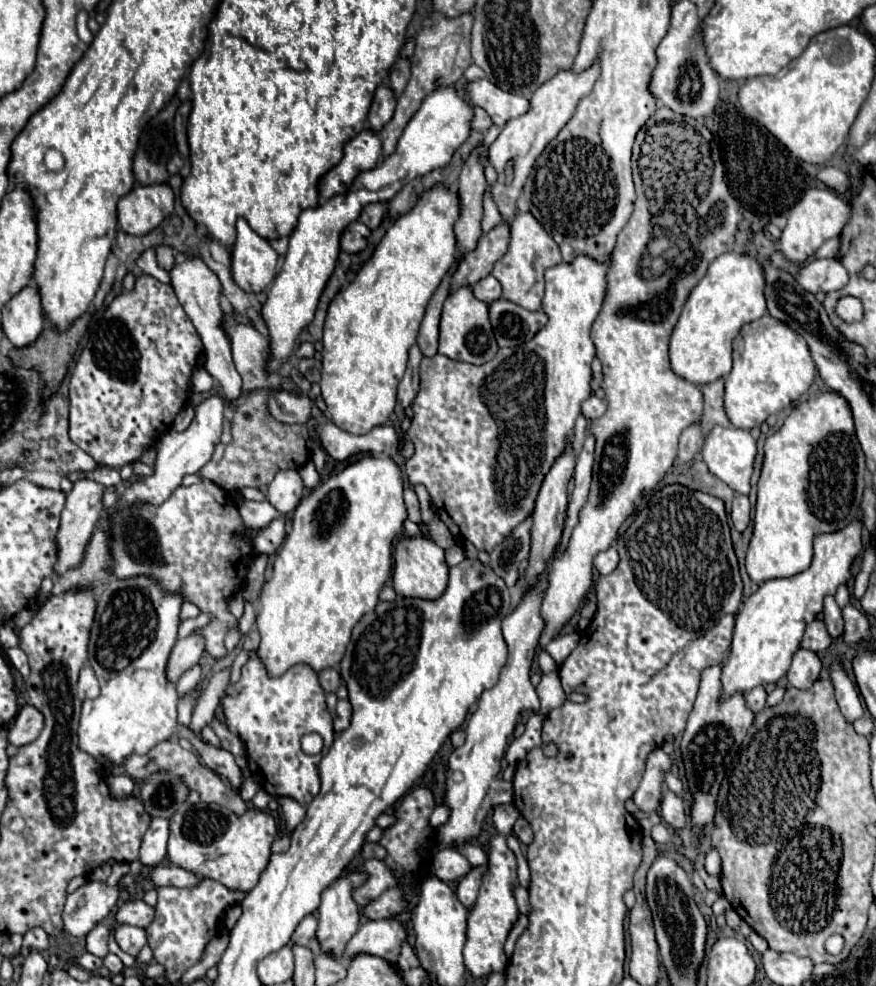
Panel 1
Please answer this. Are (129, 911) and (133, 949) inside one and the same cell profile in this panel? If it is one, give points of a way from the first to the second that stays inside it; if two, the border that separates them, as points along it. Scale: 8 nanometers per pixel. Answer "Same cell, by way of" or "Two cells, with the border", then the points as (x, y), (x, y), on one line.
Two cells, with the border (115, 924), (125, 924), (146, 928)

